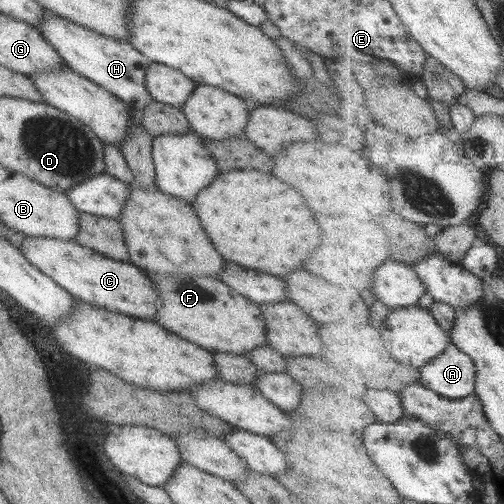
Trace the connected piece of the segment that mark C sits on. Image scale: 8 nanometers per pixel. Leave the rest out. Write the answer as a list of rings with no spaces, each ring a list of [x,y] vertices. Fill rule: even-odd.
[[[29,235],[23,237],[17,247],[29,264],[54,280],[75,300],[154,322],[155,305],[160,303],[156,298],[155,287],[145,271],[131,262],[107,258],[103,253],[82,247],[73,240]]]

